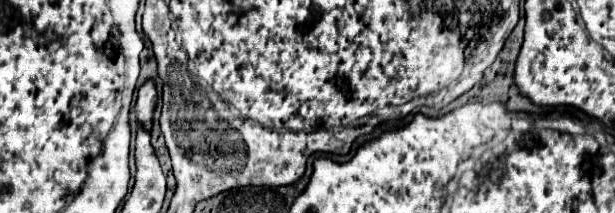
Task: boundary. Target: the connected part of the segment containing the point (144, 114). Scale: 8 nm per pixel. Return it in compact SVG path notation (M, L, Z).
M147 80L141 88L139 88L139 96L137 96L137 120L139 124L147 124L147 130L151 130L151 120L153 120L153 110L157 104L157 88L153 80Z

